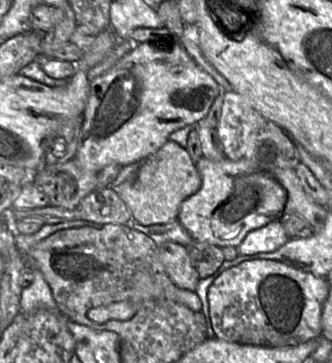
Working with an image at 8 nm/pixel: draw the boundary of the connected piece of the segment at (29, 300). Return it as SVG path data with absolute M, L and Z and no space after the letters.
M28 264L34 274L30 285L22 288L20 296L20 309L23 313L30 314L37 309L48 309L52 312L60 312L52 295L52 291L42 272Z

